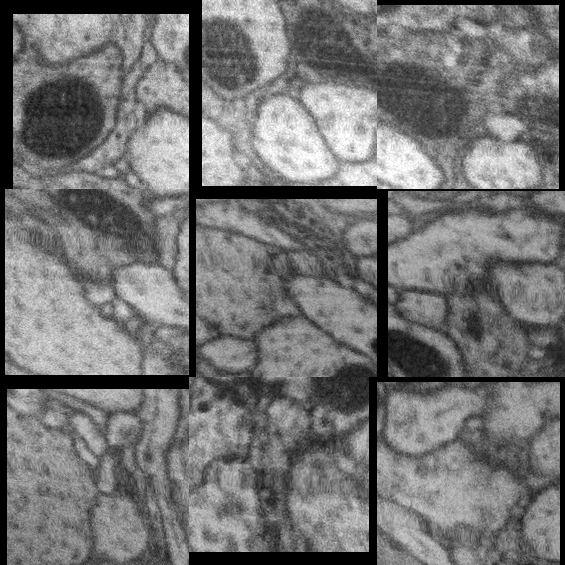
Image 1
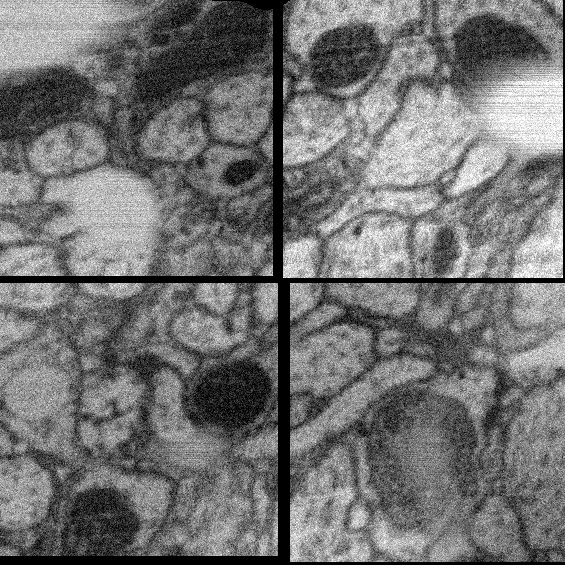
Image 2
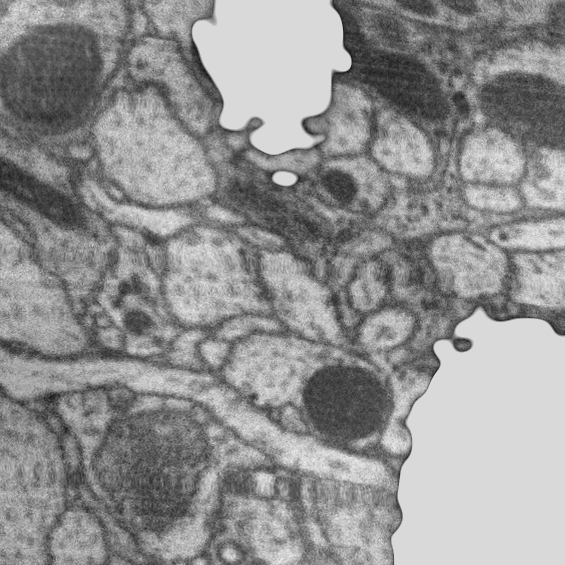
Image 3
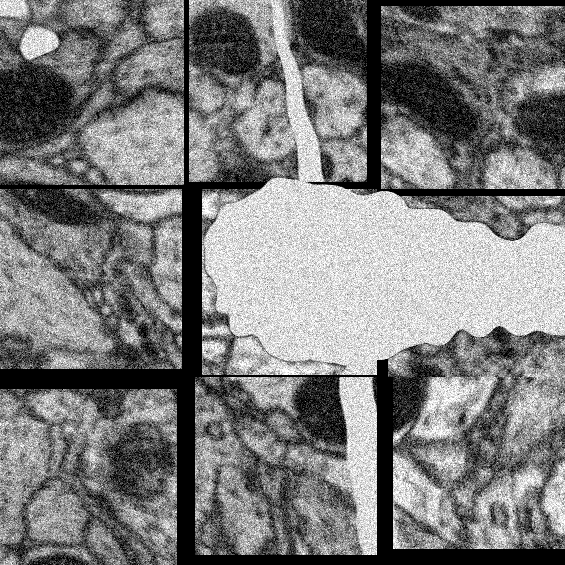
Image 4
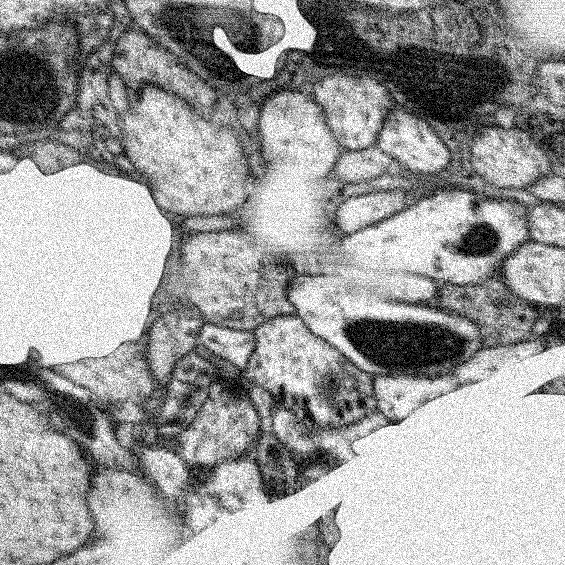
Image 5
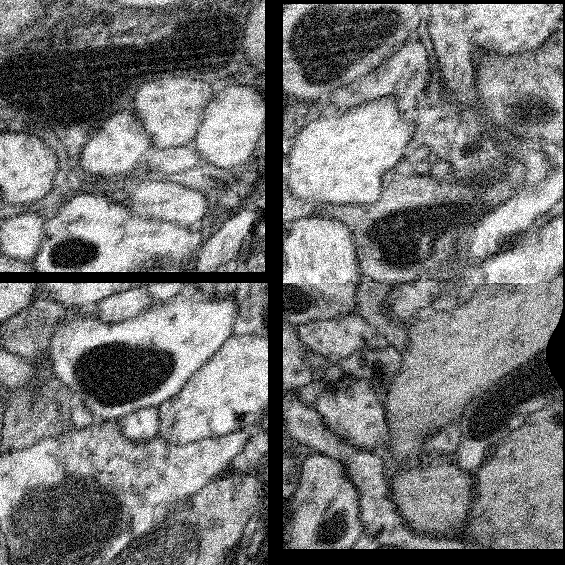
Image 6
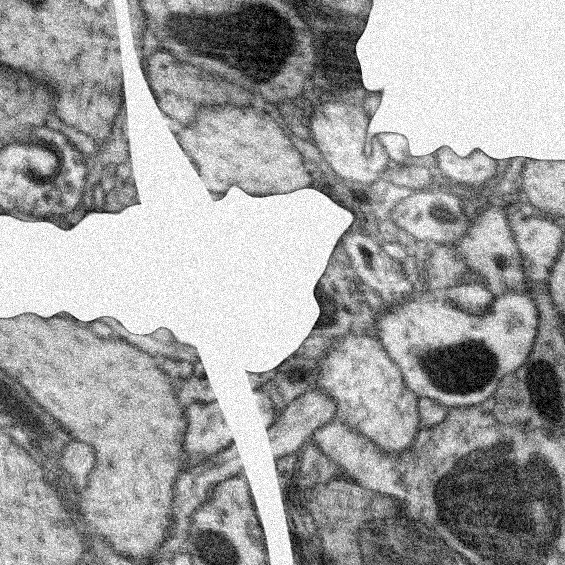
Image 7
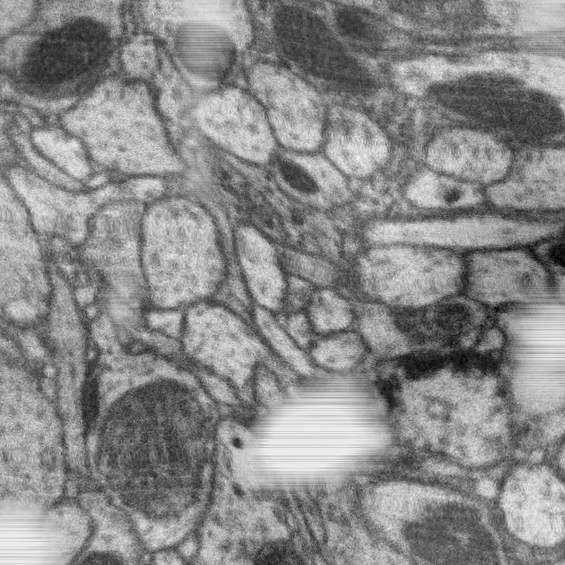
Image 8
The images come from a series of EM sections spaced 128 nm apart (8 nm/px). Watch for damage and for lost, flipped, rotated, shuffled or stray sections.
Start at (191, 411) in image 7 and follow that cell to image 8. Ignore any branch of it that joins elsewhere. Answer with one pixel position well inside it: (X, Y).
(152, 430)

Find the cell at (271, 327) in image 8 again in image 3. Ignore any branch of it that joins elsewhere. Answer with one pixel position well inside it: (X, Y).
(232, 330)

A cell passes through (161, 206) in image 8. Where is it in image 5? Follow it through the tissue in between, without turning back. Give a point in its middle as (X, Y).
(242, 284)

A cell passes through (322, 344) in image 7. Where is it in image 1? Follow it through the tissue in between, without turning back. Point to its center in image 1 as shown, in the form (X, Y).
(238, 356)

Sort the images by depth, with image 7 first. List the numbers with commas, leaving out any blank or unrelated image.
7, 6, 5, 1, 4, 3, 2, 8

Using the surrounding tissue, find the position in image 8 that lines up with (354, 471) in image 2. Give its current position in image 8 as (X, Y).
(222, 452)

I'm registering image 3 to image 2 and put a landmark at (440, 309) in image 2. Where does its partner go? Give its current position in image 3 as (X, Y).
(134, 324)

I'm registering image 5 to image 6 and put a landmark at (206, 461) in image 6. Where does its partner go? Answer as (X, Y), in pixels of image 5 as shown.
(344, 450)

